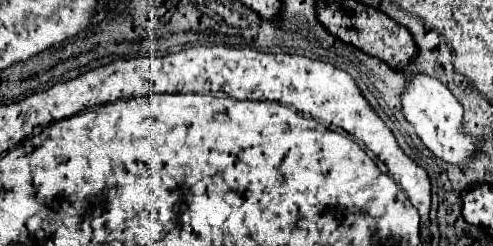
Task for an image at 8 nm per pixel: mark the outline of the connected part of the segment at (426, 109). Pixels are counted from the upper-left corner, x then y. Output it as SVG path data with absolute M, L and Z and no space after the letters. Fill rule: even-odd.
M429 74L411 76L401 92L401 106L405 120L413 126L415 134L435 156L451 164L467 164L475 158L477 140L459 130L463 120L463 108L457 102L457 98L449 92L449 88L441 84L437 78Z

